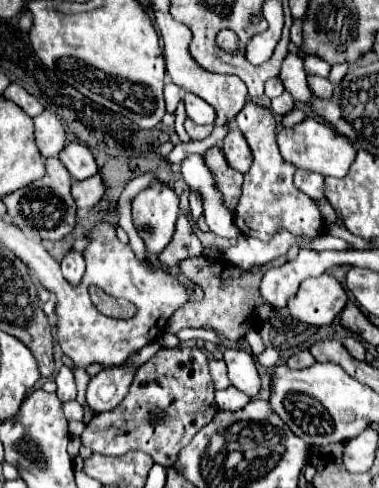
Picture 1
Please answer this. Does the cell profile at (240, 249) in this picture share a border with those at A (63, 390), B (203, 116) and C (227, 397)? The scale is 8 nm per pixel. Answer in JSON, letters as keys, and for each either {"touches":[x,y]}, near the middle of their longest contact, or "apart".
{"A":"apart","B":"apart","C":"apart"}

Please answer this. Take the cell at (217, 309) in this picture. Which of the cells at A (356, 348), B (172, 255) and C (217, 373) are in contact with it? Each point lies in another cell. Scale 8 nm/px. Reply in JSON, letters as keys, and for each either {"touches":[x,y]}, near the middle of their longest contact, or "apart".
{"A":"apart","B":{"touches":[188,257]},"C":"apart"}

